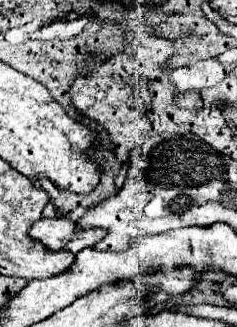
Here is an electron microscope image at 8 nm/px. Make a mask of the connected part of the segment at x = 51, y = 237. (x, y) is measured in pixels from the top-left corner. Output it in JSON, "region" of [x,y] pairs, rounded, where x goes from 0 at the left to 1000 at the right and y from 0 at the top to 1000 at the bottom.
{"region":[[[291,664],[173,670],[122,706],[131,725],[156,725],[207,761],[291,761],[300,774],[333,774],[342,761],[418,743],[443,725],[443,713],[451,706],[435,694],[342,700],[325,694],[325,676]]]}

